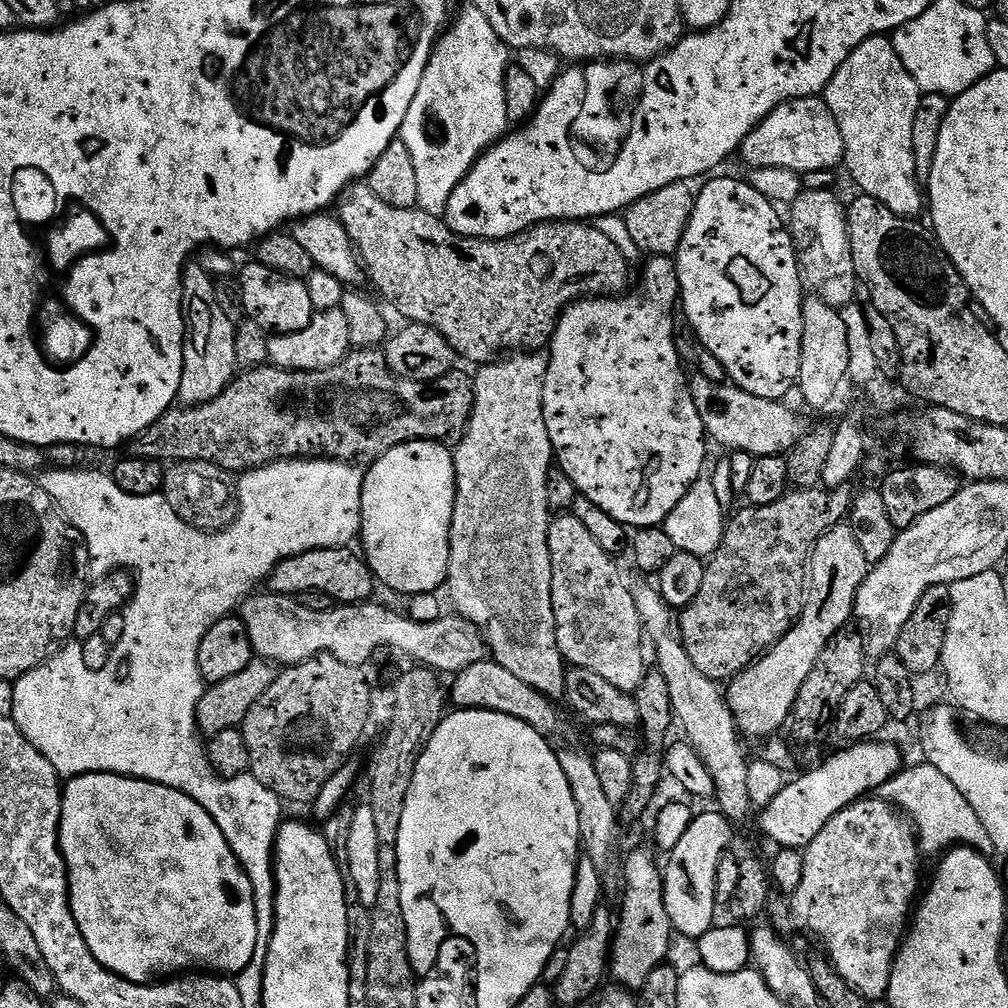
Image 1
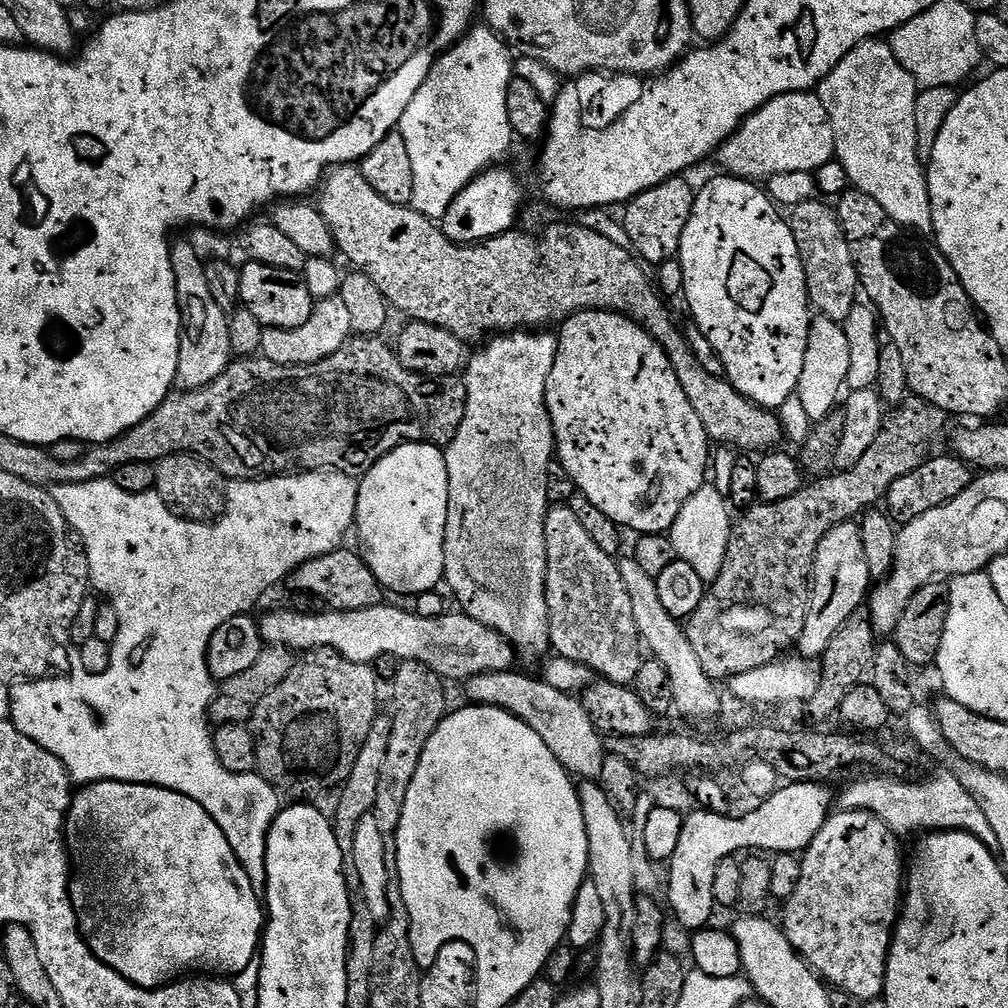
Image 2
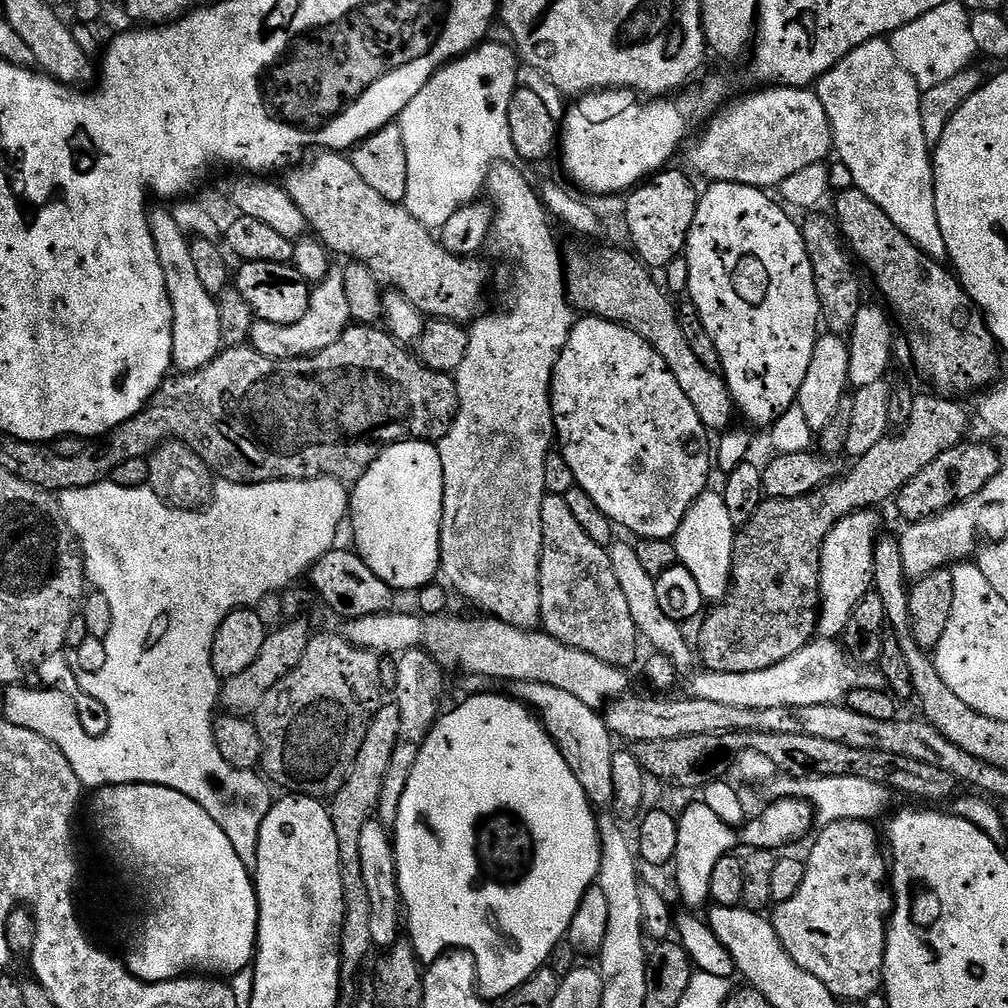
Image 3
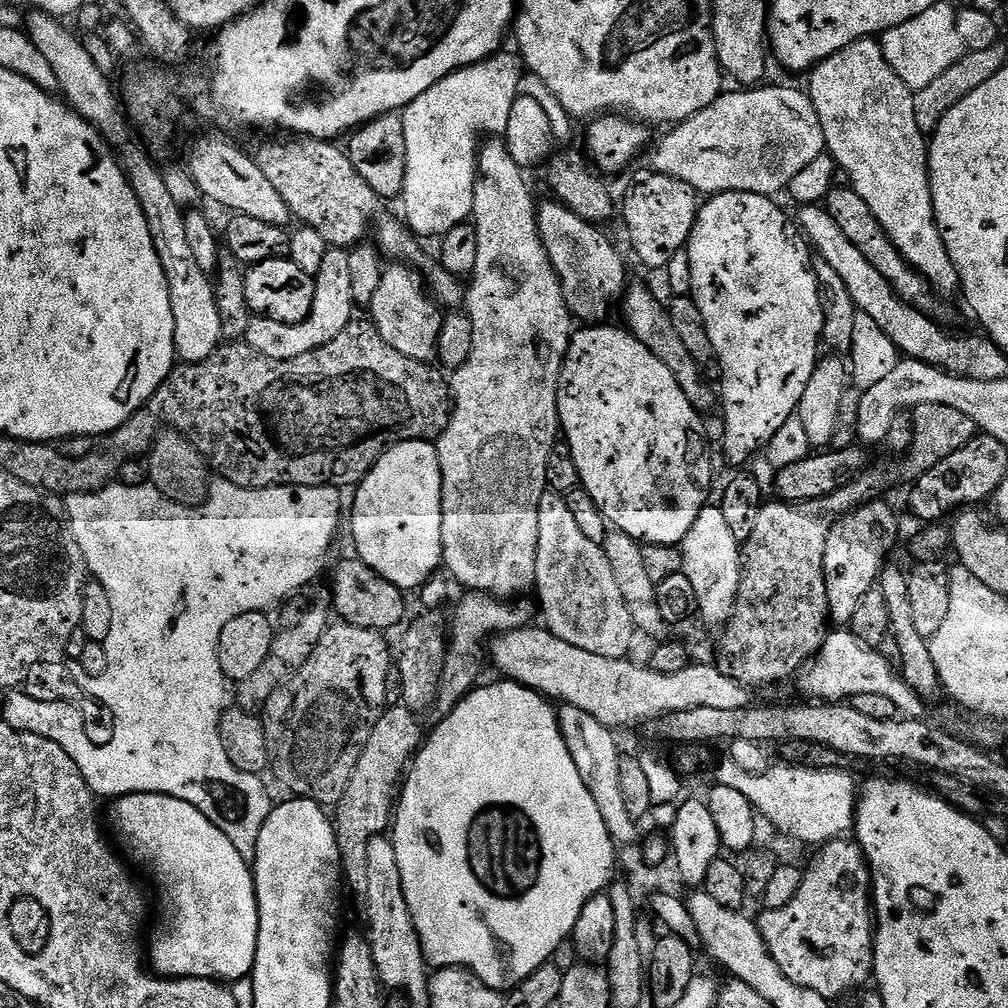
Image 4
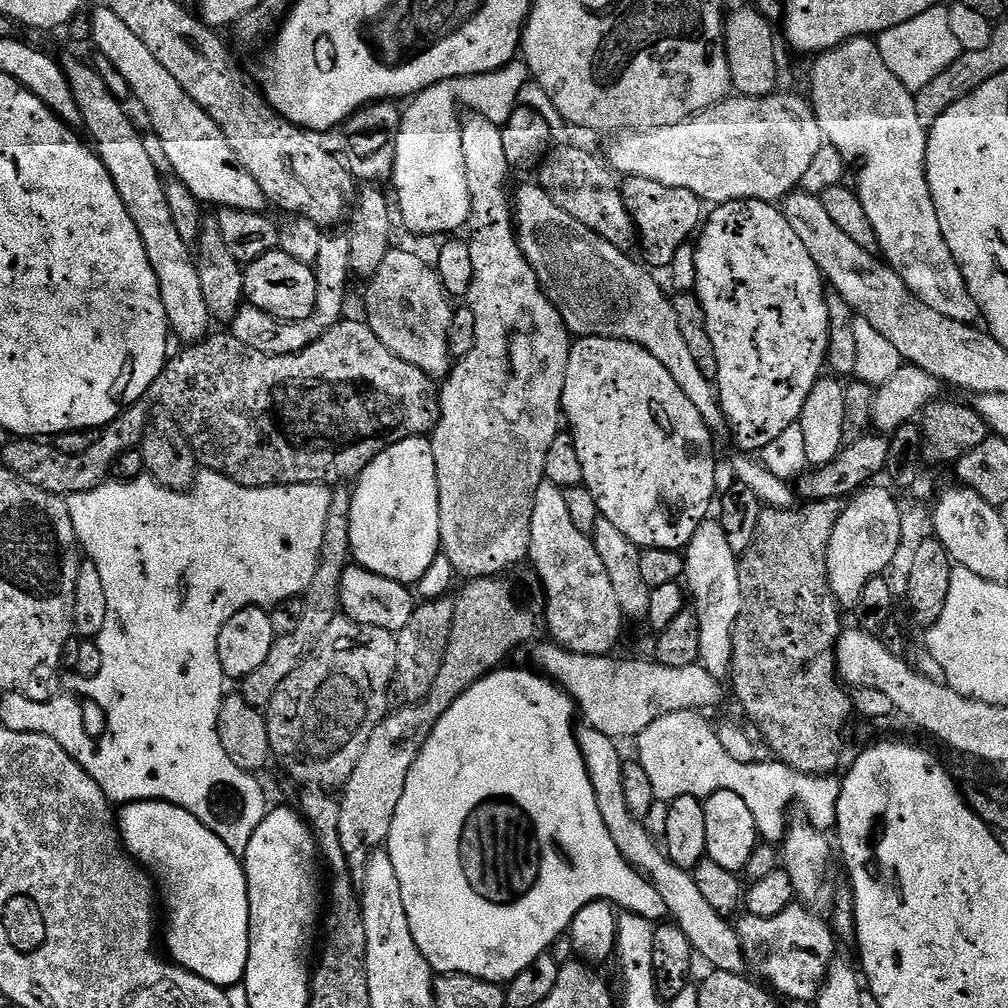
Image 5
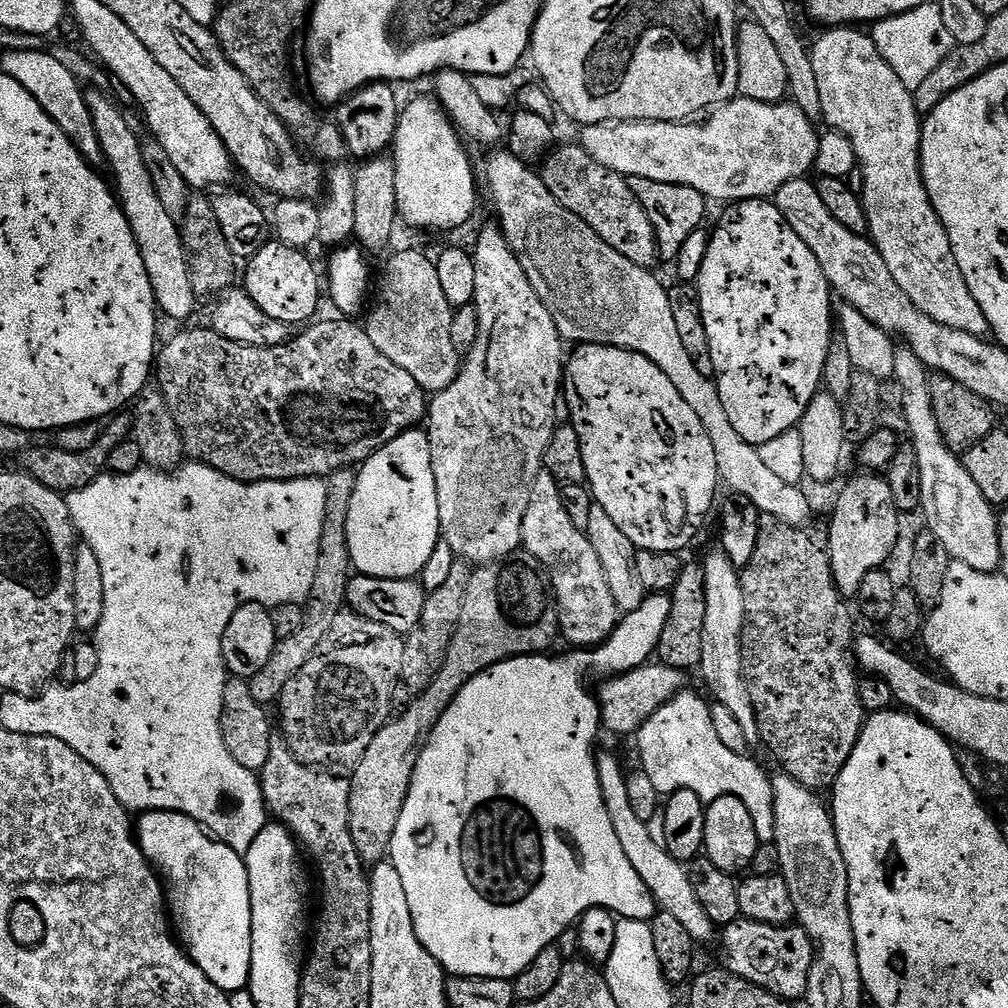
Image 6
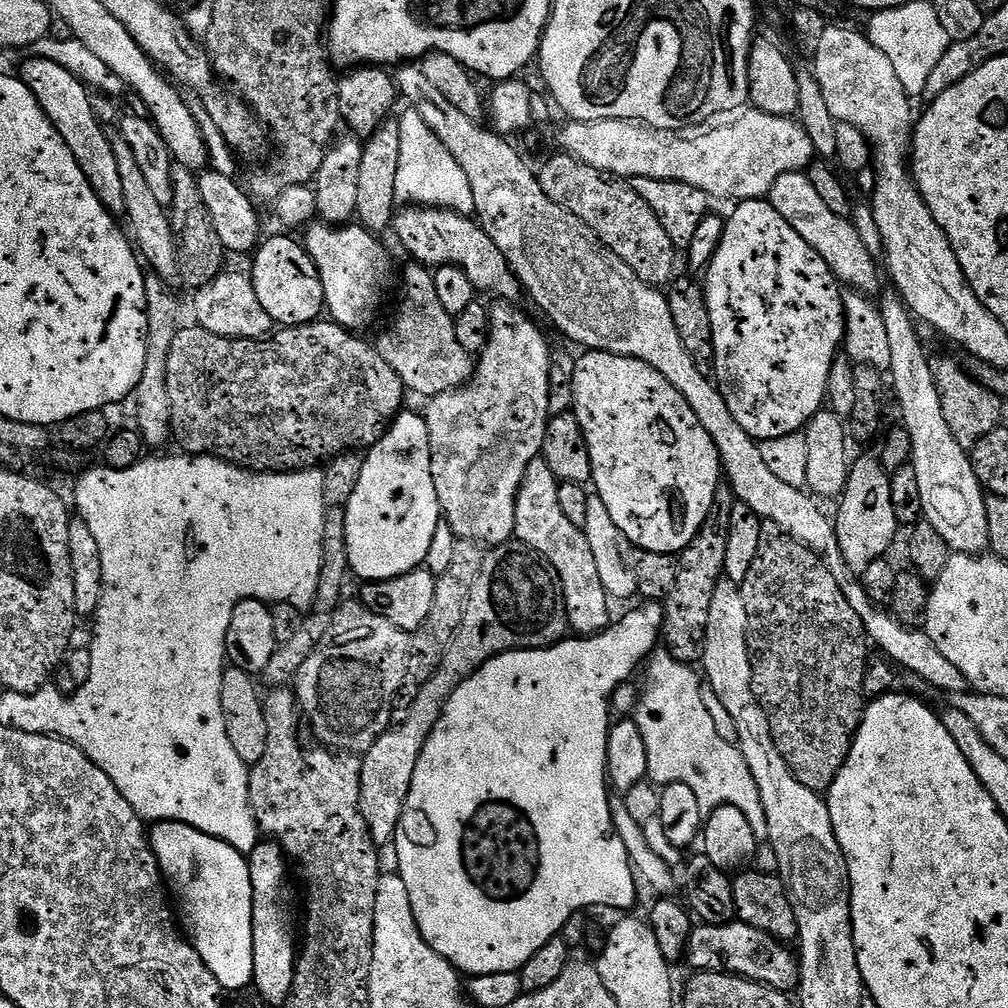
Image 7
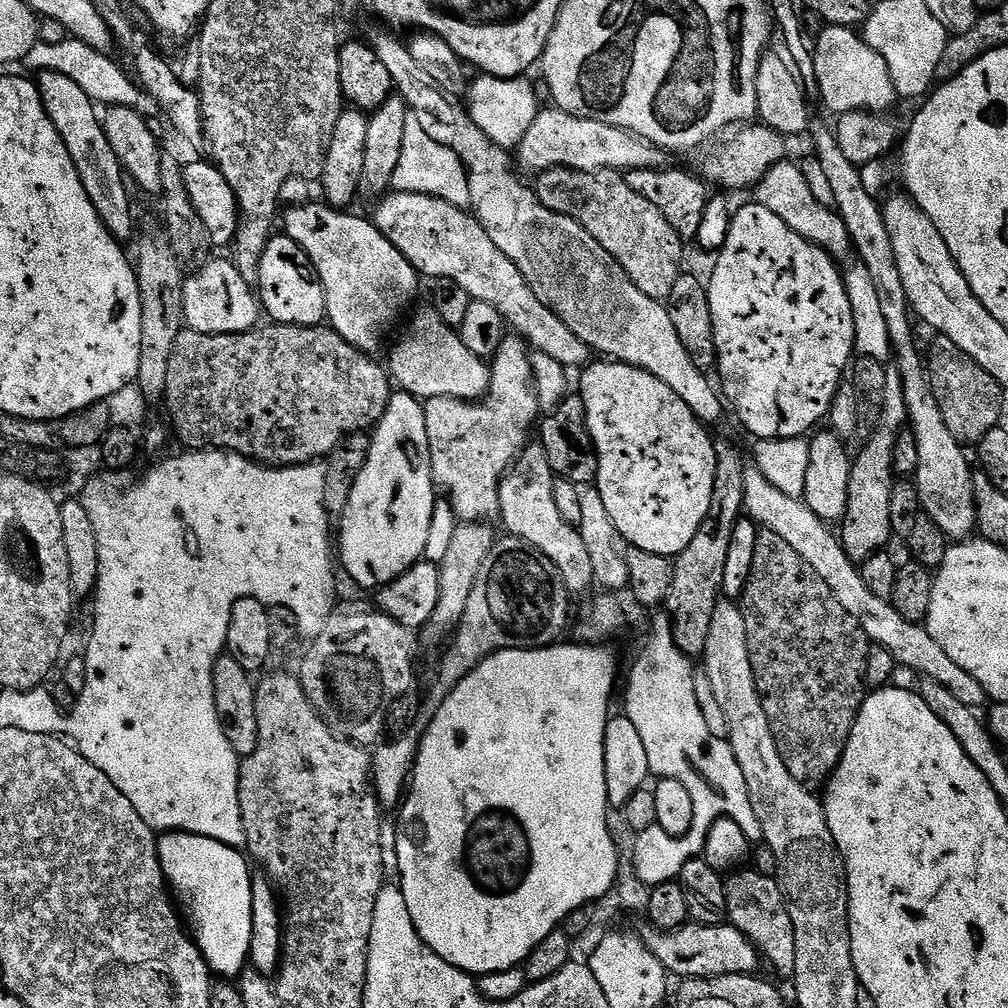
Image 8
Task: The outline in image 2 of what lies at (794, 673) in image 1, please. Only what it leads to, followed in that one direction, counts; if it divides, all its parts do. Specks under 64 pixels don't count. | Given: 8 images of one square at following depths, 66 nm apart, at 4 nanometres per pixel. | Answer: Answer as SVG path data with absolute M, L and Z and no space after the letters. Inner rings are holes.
M856 522L839 524L822 538L816 551L816 561L812 567L810 581L810 599L806 626L798 641L799 655L804 658L823 657L830 638L842 630L842 622L854 614L867 601L870 585L873 583L870 570L866 566L866 554L862 554L862 534Z

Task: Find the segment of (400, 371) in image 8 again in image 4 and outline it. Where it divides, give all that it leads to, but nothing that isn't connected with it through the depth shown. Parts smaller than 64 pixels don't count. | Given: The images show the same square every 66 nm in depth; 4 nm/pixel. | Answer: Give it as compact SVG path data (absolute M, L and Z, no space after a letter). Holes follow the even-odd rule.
M392 262L383 269L370 312L370 322L376 327L378 334L382 334L384 341L398 350L398 354L406 354L406 358L425 362L437 359L445 313L430 295L425 277L423 280L412 266L404 262Z

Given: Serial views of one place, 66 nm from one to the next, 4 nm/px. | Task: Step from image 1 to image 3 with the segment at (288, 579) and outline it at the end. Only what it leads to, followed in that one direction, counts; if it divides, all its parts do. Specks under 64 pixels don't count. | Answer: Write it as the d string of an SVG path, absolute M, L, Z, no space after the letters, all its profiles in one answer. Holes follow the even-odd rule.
M333 547L332 551L324 555L318 563L312 565L310 569L312 591L323 603L325 600L338 615L344 616L345 621L393 611L394 589L386 582L382 582L382 578L378 578L378 574L374 574L370 566L366 566L366 562L359 554L352 550L347 552L346 549L340 547Z

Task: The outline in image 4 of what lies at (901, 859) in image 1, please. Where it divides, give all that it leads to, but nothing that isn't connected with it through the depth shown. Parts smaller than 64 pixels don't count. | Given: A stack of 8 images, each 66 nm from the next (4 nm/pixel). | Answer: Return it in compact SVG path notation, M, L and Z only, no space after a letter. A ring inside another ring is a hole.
M852 838L828 841L819 849L809 868L803 869L804 880L798 886L798 894L786 902L786 906L761 911L758 917L760 937L768 953L774 958L778 970L790 982L818 994L835 998L851 988L863 989L864 983L873 979L872 941L874 939L874 912L870 907L870 873L864 851Z

